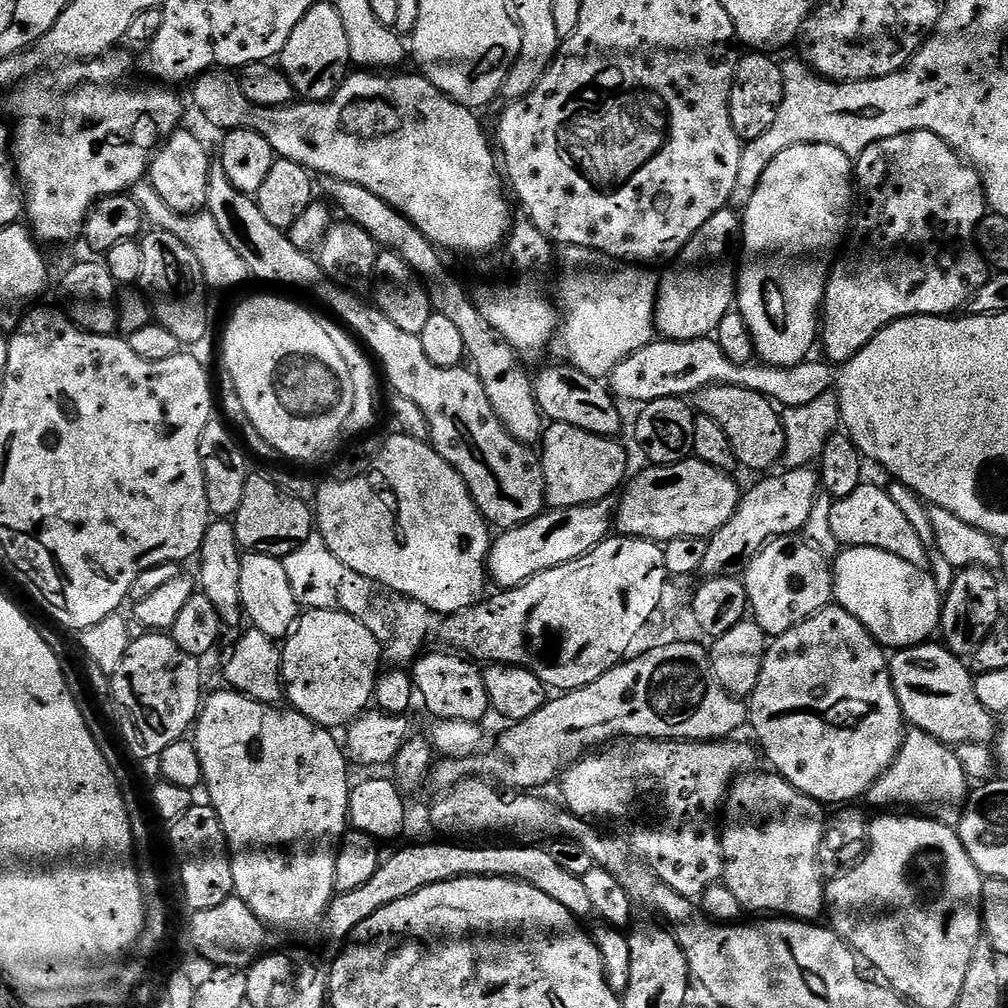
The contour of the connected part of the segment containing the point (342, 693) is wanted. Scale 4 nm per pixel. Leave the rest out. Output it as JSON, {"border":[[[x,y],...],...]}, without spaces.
{"border":[[[308,610],[296,621],[295,628],[288,633],[282,644],[282,670],[280,675],[286,700],[295,711],[310,718],[321,728],[343,729],[352,723],[373,703],[376,681],[381,675],[380,648],[382,641],[374,638],[358,618],[334,610]]]}

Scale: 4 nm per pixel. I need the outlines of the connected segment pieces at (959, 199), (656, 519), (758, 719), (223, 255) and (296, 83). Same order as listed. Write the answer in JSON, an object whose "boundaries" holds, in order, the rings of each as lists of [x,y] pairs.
{"boundaries":[[[[918,130],[898,134],[894,138],[882,138],[878,142],[874,142],[874,146],[866,146],[866,150],[862,150],[862,154],[855,157],[854,160],[854,184],[858,189],[860,217],[857,220],[855,217],[854,231],[851,233],[852,241],[850,241],[850,236],[846,244],[846,251],[833,263],[832,270],[828,274],[828,285],[822,305],[822,348],[824,344],[824,352],[829,356],[825,357],[836,366],[845,364],[850,358],[854,358],[854,354],[858,354],[858,350],[862,350],[862,346],[866,346],[866,342],[870,342],[870,338],[874,338],[874,334],[878,334],[887,324],[892,324],[896,320],[907,316],[950,316],[959,313],[968,301],[978,294],[978,290],[982,290],[982,286],[988,281],[990,275],[990,265],[985,260],[976,238],[976,230],[986,215],[984,183],[981,182],[976,169],[959,152],[953,152],[945,140],[938,138],[938,134]]],[[[695,458],[677,464],[648,466],[645,472],[634,476],[619,493],[614,528],[621,536],[637,536],[643,540],[667,542],[687,536],[712,536],[730,522],[742,495],[742,488],[728,477],[731,475],[725,469],[703,464]]],[[[839,606],[823,608],[822,611],[803,620],[798,626],[786,630],[786,634],[775,637],[767,645],[762,670],[758,678],[758,686],[750,697],[750,728],[751,724],[753,730],[756,731],[757,738],[760,739],[758,748],[763,759],[765,756],[773,764],[769,765],[785,780],[789,780],[802,794],[806,794],[811,800],[819,800],[824,806],[829,806],[828,804],[844,806],[849,802],[856,802],[856,799],[859,796],[861,799],[867,793],[868,787],[888,769],[890,762],[898,754],[900,743],[904,741],[906,721],[892,685],[889,653],[876,643],[876,639],[865,630],[862,622],[858,622],[858,618],[854,618],[845,608]]],[[[141,181],[132,189],[132,195],[143,208],[145,221],[153,228],[159,231],[173,233],[176,238],[184,242],[194,254],[198,264],[202,268],[203,278],[207,287],[232,288],[251,279],[249,266],[243,261],[238,250],[230,245],[230,242],[223,237],[222,230],[218,227],[218,222],[214,221],[213,216],[208,211],[193,212],[190,215],[178,214],[170,209],[166,202],[159,197],[158,192],[154,190],[152,184],[147,181]]],[[[331,2],[316,3],[306,14],[306,18],[302,18],[298,26],[294,26],[294,34],[290,34],[290,42],[286,42],[281,50],[278,64],[297,97],[308,102],[332,98],[349,75],[352,59],[342,18],[338,18],[338,10],[334,10]]]]}

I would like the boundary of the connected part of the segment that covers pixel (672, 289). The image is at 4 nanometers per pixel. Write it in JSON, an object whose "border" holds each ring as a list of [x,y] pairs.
{"border":[[[731,207],[718,210],[718,214],[714,214],[706,222],[706,226],[702,226],[702,230],[698,230],[698,234],[694,234],[694,238],[690,238],[688,245],[681,250],[680,255],[671,261],[668,273],[658,280],[658,287],[656,290],[656,330],[657,333],[665,340],[703,340],[711,337],[716,331],[716,327],[722,322],[722,318],[726,318],[728,312],[733,311],[736,304],[736,293],[738,291],[738,253],[742,248],[742,220],[739,215]]]}

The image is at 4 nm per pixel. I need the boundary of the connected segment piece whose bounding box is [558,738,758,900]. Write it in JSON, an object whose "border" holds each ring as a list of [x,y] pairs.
{"border":[[[617,738],[605,743],[603,746],[597,747],[595,750],[589,751],[575,762],[569,763],[563,769],[558,785],[560,784],[560,792],[564,795],[565,802],[568,803],[565,804],[567,811],[581,818],[601,816],[604,820],[617,820],[618,823],[625,824],[628,827],[629,841],[627,840],[627,843],[630,845],[631,851],[640,854],[641,857],[639,856],[639,859],[651,868],[652,873],[663,884],[670,886],[678,894],[685,896],[687,900],[696,900],[703,896],[710,885],[721,883],[724,875],[724,855],[722,854],[722,842],[720,841],[722,828],[718,823],[718,817],[721,815],[736,777],[757,767],[756,756],[758,760],[758,752],[753,745],[752,748],[748,744],[743,744],[740,738],[725,738],[723,740],[642,740],[639,738]]]}

